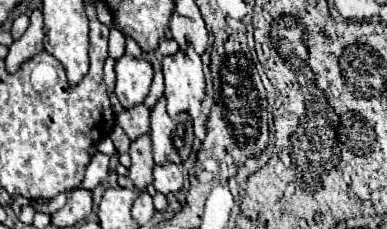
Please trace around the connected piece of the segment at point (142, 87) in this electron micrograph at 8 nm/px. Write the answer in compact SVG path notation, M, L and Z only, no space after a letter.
M123 54L115 64L115 74L115 94L123 108L131 108L147 98L153 82L153 66L149 60Z

